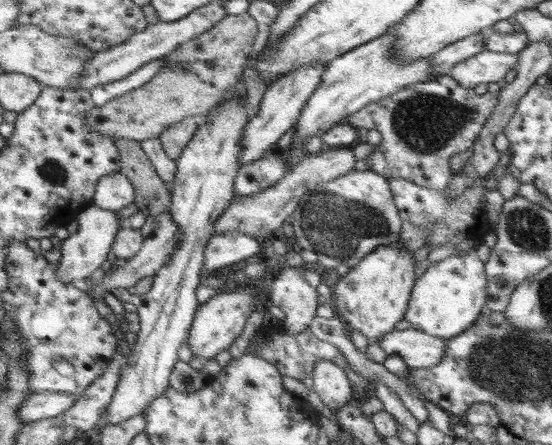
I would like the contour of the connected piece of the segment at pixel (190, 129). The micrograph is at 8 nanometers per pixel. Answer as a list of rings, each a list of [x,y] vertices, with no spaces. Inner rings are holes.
[[[185,118],[177,126],[171,126],[169,130],[165,130],[161,134],[159,140],[161,140],[161,146],[167,154],[167,158],[171,158],[177,164],[177,160],[183,156],[183,150],[197,136],[197,130],[201,128],[201,122],[203,122],[201,118]]]

